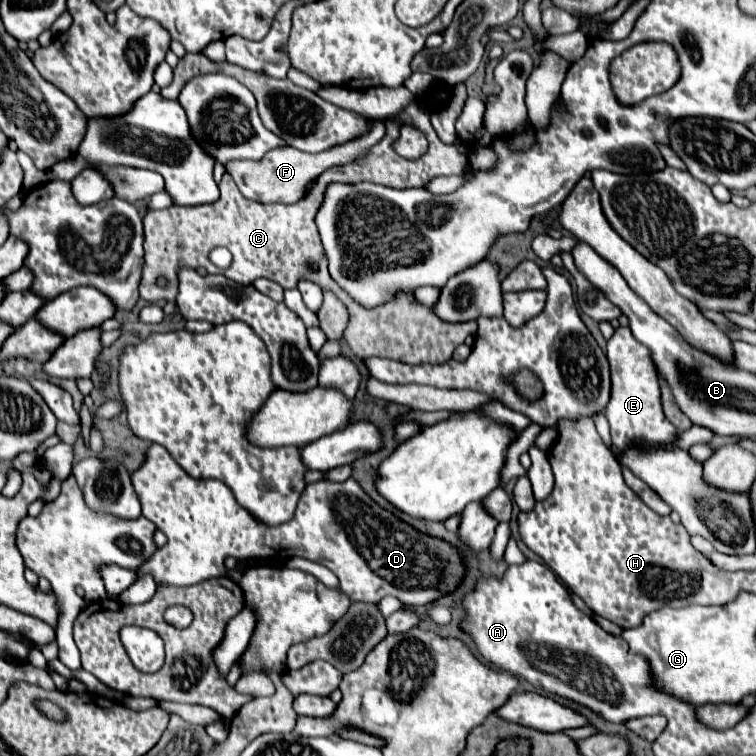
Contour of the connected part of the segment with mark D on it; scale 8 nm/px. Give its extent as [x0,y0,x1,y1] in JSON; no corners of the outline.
[132,445,464,607]

